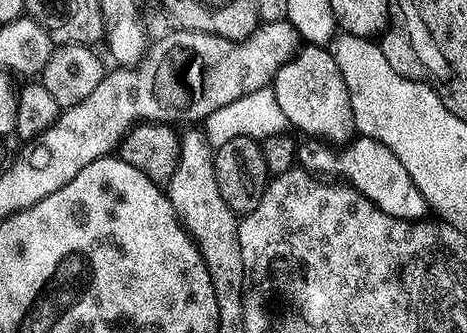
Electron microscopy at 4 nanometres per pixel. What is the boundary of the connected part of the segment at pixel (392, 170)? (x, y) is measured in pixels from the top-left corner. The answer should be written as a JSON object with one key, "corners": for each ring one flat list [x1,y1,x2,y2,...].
{"corners":[[355,137,340,150,343,151,340,155,334,155,325,148,327,147,315,141,307,141,307,144,304,142,299,148,298,162,313,173,323,171,326,167,340,171,344,175,340,176,347,180,350,186,356,187,366,199,373,201,373,205,393,217,421,219,428,214,429,208,421,189,413,185,413,177,405,173,405,165,401,165,401,161,397,161,397,157,393,157,393,153,385,149,385,145,372,139]]}

